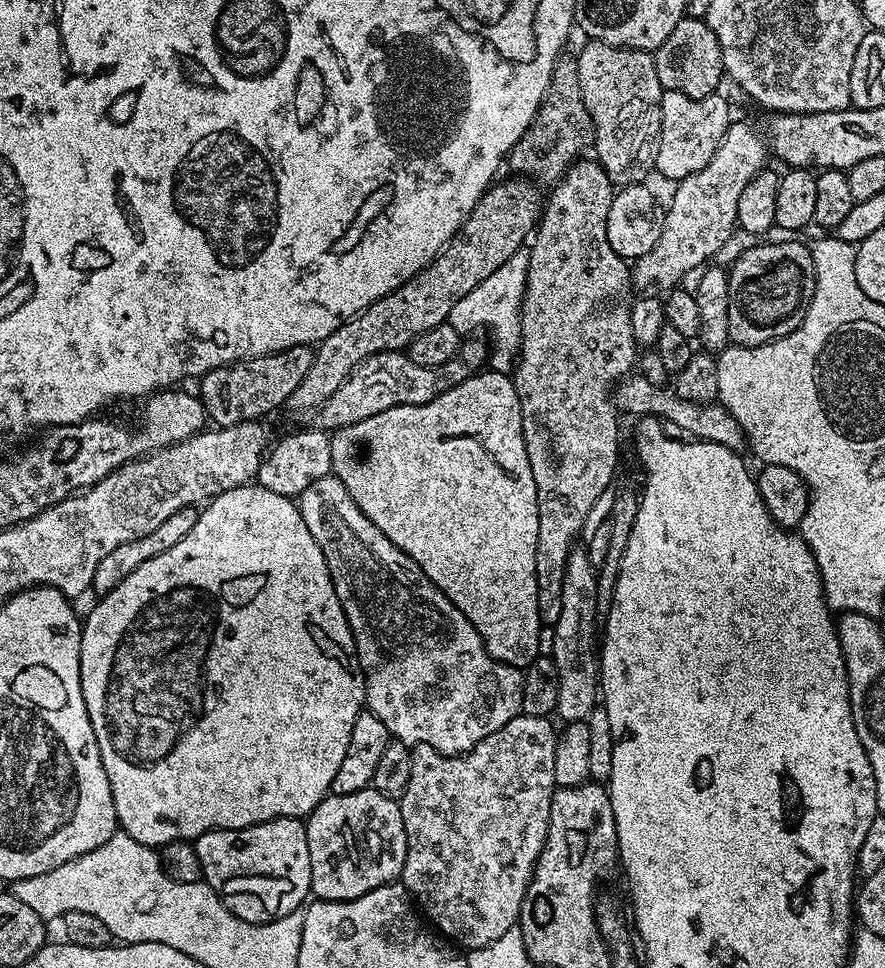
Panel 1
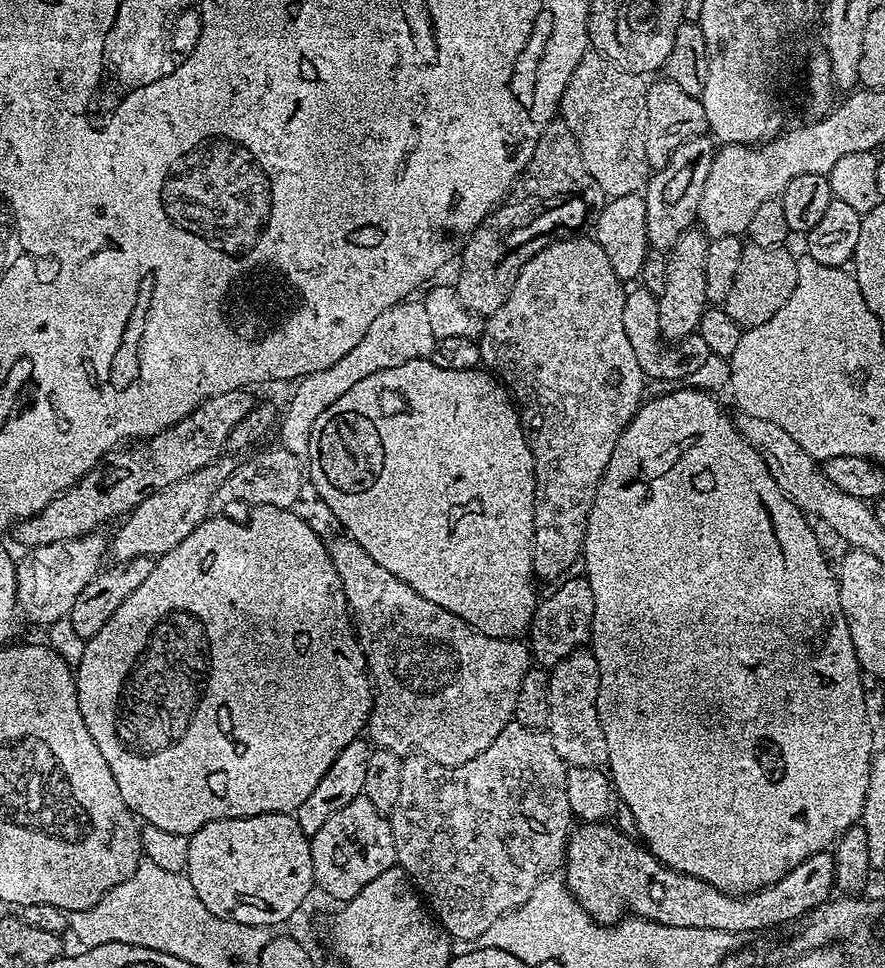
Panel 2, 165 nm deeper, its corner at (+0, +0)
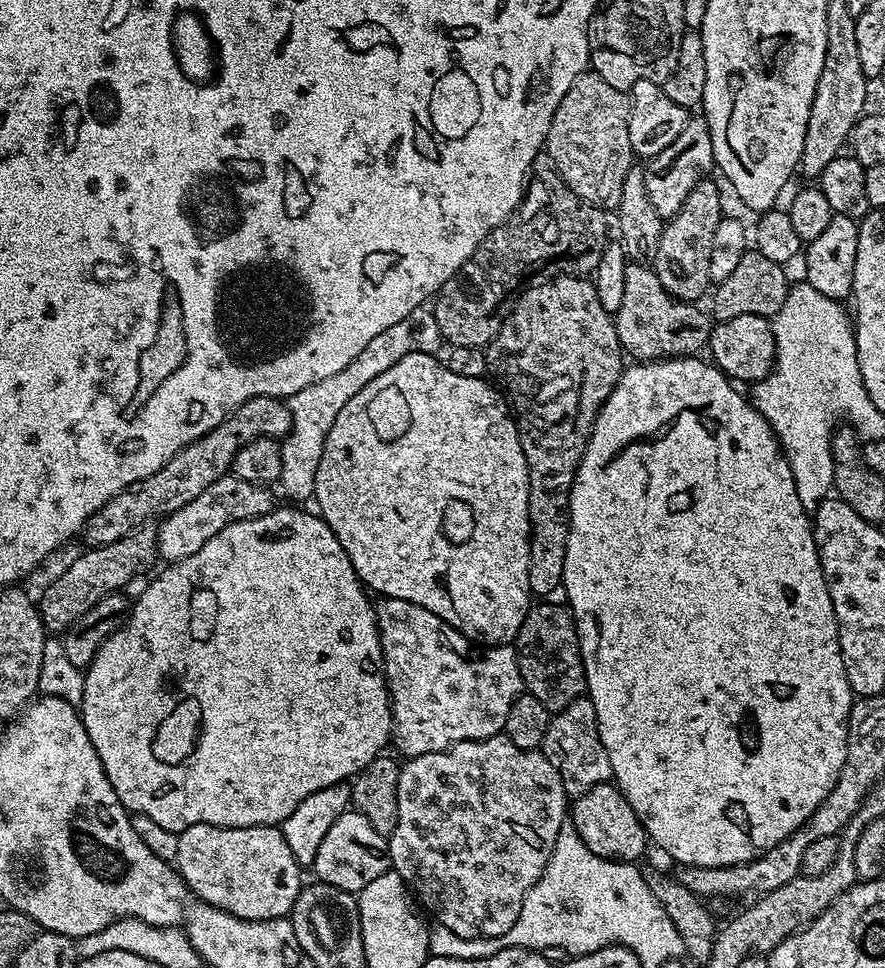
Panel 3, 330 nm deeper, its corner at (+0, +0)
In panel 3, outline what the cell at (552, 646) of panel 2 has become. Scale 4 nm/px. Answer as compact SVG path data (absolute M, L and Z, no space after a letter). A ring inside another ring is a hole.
M538 602L529 607L514 647L525 691L538 698L555 714L579 699L585 693L586 686L584 664L580 660L580 641L576 637L572 611L563 603L548 603L552 602Z

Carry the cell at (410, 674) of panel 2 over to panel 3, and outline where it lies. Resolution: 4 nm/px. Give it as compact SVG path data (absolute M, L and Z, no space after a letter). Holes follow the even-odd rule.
M384 598L379 603L375 605L376 628L380 631L384 655L384 683L388 685L388 699L392 702L391 743L394 748L396 744L401 757L441 752L463 740L485 740L501 735L506 714L510 714L510 706L522 692L515 647L483 648L422 606L398 598Z

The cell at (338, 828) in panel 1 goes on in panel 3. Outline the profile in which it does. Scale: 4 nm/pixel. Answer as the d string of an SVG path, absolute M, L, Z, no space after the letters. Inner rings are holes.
M349 810L340 815L338 822L330 826L326 838L322 838L322 846L318 846L314 873L316 872L315 879L319 883L329 884L340 891L358 894L363 888L370 886L370 882L374 882L378 874L389 871L389 868L386 837L378 834L378 830L374 830L370 822L366 822L361 812Z

